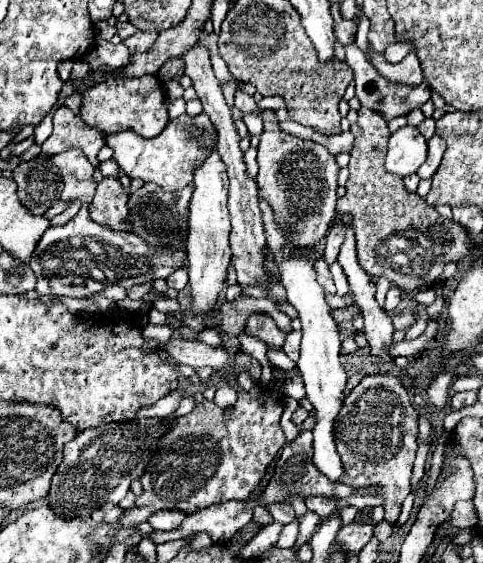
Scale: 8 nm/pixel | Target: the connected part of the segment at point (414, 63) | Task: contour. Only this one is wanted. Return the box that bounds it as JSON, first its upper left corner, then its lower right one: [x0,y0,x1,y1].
[372,51,424,85]

